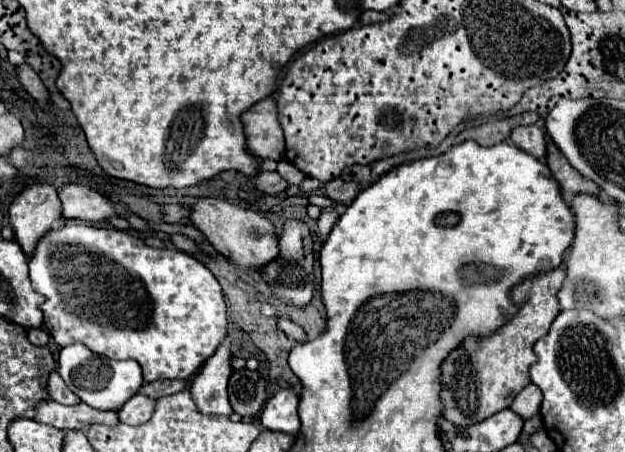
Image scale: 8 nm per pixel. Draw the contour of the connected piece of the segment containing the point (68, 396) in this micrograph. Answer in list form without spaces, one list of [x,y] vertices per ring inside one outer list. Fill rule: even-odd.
[[[54,372],[54,374],[50,376],[48,392],[50,392],[50,396],[52,396],[56,402],[62,402],[62,404],[78,404],[78,402],[80,402],[80,398],[64,384],[64,380],[60,378],[58,372]]]

